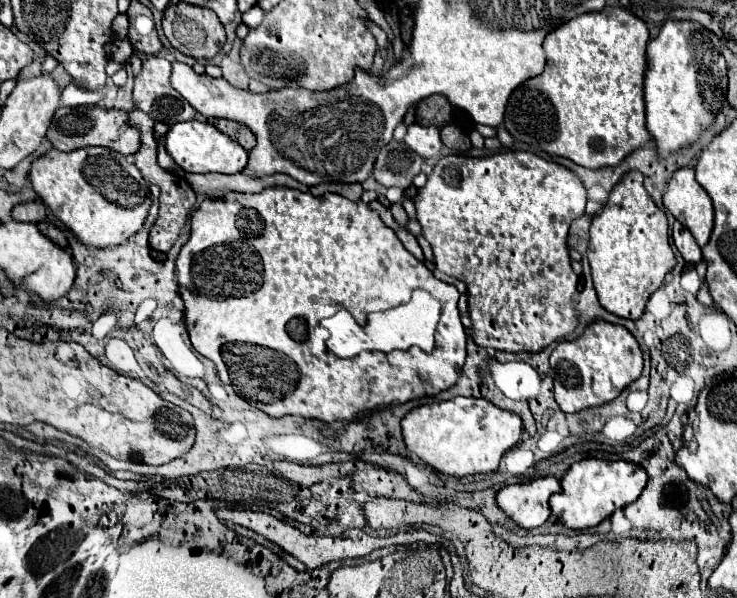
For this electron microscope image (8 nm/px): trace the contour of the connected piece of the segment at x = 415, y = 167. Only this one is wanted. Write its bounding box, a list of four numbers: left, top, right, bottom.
[373,141,423,189]

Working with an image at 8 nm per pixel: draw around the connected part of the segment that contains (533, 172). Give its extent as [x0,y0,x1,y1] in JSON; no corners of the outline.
[415,151,585,351]

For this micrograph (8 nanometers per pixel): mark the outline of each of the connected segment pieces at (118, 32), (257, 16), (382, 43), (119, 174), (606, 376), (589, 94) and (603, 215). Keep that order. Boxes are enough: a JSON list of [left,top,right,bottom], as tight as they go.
[[113,15,129,39],[241,5,267,29],[366,21,388,49],[29,147,151,245],[549,319,643,413],[503,5,649,169],[587,171,675,319]]

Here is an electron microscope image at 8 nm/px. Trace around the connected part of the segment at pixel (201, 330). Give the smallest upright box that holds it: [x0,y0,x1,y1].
[177,187,467,423]

